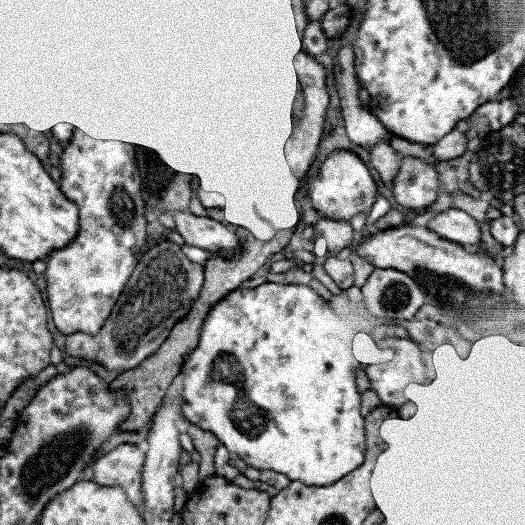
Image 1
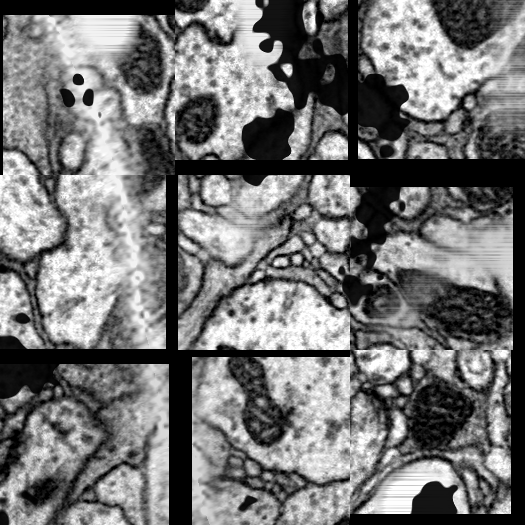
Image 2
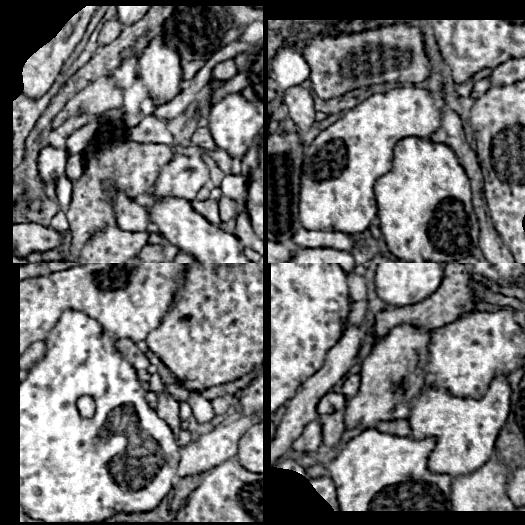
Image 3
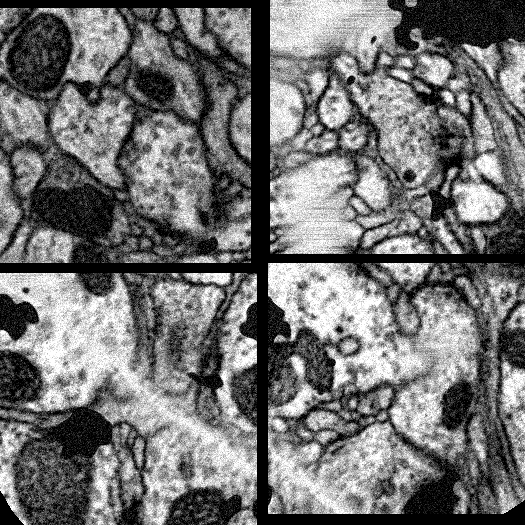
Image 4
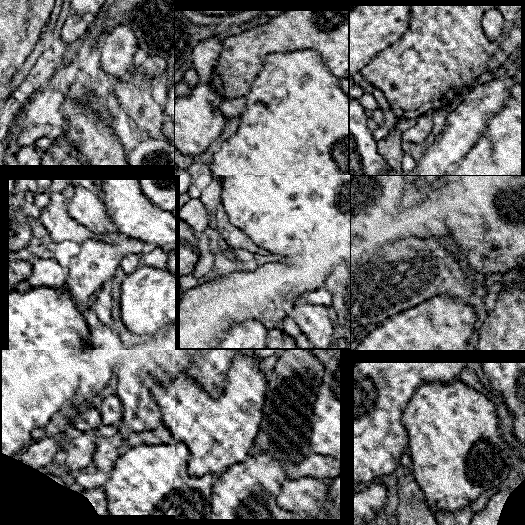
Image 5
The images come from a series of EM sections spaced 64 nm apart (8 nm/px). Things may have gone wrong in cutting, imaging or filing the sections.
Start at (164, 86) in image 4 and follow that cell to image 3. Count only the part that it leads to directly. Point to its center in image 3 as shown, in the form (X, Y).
(392, 373)

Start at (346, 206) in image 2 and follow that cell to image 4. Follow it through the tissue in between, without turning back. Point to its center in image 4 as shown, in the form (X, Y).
(278, 111)

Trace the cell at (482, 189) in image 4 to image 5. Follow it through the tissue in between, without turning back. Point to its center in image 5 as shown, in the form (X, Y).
(117, 47)

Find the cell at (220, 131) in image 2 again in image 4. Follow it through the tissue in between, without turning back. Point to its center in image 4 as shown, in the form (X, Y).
(95, 134)

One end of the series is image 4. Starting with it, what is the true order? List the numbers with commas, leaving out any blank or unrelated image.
4, 3, 5, 1, 2

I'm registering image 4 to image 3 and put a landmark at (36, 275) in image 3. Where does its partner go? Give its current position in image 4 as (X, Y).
(486, 345)

